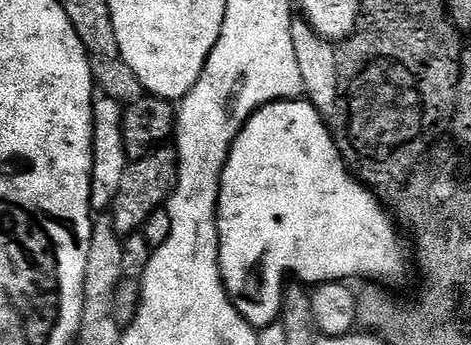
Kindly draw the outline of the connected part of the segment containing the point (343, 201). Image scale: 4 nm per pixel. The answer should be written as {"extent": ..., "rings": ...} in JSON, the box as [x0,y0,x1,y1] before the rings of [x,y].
{"extent":[219,100,407,328],"rings":[[[280,100],[277,102],[270,102],[268,106],[263,106],[261,109],[255,111],[255,114],[243,126],[243,131],[237,136],[237,140],[231,145],[231,151],[227,157],[227,163],[223,169],[223,179],[219,185],[219,269],[223,271],[223,284],[227,288],[227,293],[234,299],[236,308],[239,310],[239,315],[245,319],[249,325],[256,328],[270,326],[272,322],[280,317],[283,308],[283,292],[285,283],[288,281],[287,274],[299,274],[298,281],[303,284],[322,284],[325,282],[337,282],[340,280],[351,280],[347,278],[363,278],[359,280],[370,280],[375,284],[392,284],[391,282],[399,282],[407,274],[407,250],[403,247],[403,238],[399,235],[399,230],[395,227],[395,222],[389,215],[383,211],[383,206],[379,203],[380,195],[376,193],[372,187],[364,184],[352,171],[349,169],[349,163],[342,154],[339,153],[337,145],[337,138],[331,135],[332,127],[323,121],[322,115],[319,114],[317,108],[312,102],[306,100]]]}

